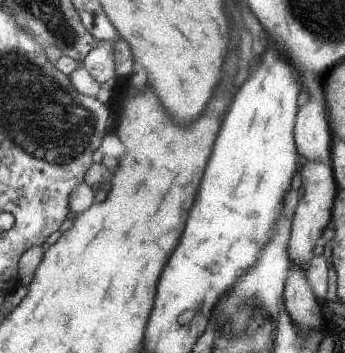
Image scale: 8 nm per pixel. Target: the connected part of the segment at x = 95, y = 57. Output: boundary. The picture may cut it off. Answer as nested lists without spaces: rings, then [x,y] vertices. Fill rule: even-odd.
[[[98,41],[81,61],[86,72],[98,83],[115,77],[113,41]]]

